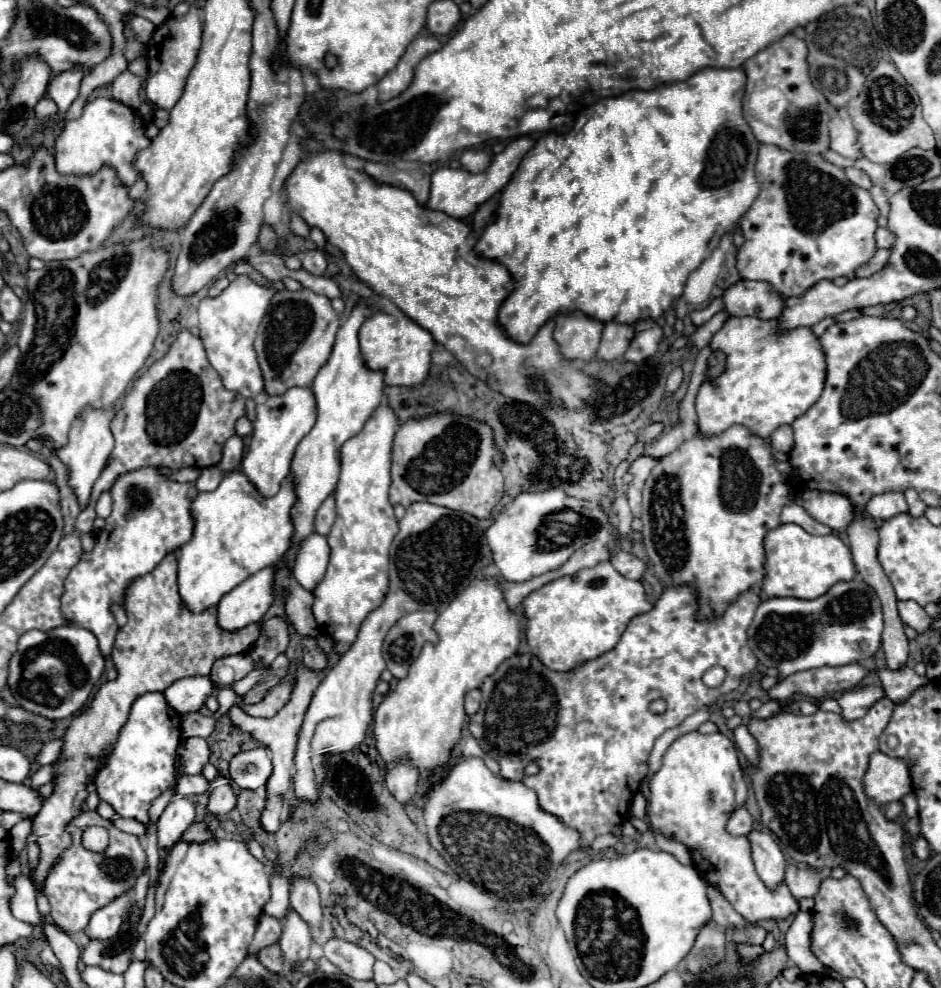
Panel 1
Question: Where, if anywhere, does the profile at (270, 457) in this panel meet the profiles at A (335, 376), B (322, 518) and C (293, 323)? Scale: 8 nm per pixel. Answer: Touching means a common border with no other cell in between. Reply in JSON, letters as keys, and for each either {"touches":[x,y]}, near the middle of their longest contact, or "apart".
{"A":{"touches":[309,431]},"B":"apart","C":{"touches":[287,389]}}

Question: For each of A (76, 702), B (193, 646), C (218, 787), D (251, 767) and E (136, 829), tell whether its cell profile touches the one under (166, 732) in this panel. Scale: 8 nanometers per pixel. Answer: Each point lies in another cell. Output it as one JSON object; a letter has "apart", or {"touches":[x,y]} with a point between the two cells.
{"A":"apart","B":{"touches":[123,726]},"C":"apart","D":"apart","E":{"touches":[130,818]}}

